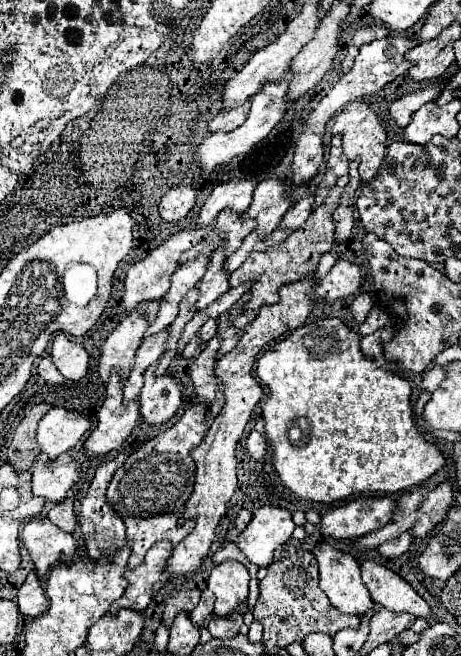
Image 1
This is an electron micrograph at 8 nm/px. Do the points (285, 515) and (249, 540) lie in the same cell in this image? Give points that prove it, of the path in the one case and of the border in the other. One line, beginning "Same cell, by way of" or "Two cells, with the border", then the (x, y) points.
Same cell, by way of (276, 517), (258, 531)

